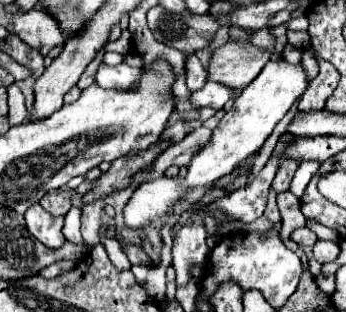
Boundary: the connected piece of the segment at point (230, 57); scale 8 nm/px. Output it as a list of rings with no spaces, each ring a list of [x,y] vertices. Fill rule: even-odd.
[[[228,41],[220,49],[212,51],[208,61],[208,81],[216,81],[232,89],[244,89],[244,85],[248,85],[268,63],[268,57],[270,53],[266,49]]]

